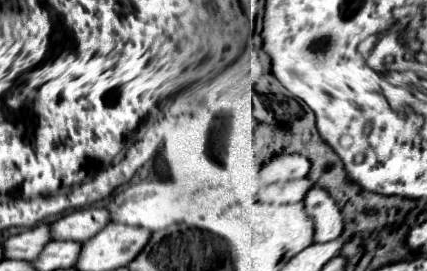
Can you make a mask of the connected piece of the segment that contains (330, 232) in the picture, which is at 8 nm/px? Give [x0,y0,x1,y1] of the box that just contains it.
[303,186,343,244]

